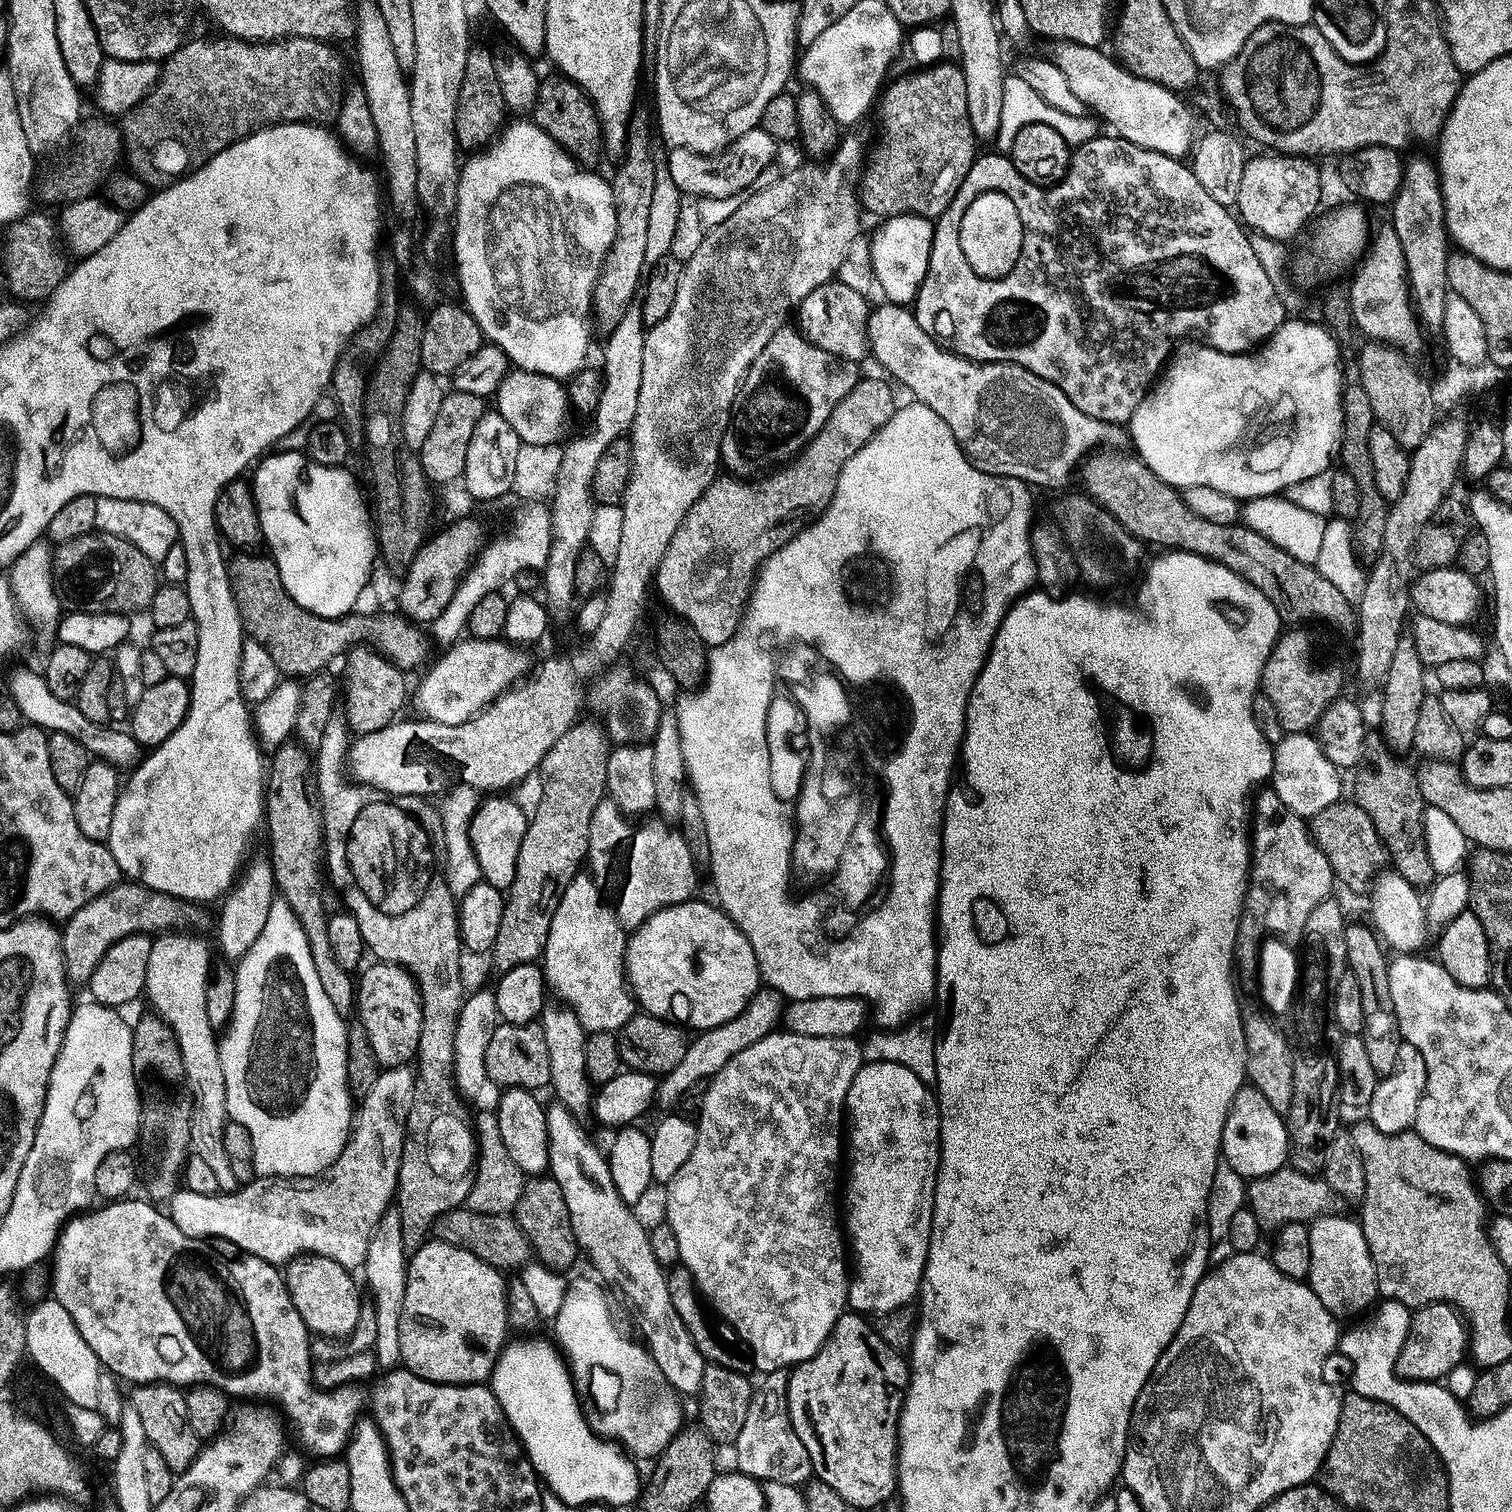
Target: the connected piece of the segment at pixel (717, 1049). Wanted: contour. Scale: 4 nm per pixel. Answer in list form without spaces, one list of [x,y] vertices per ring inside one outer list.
[[[764,986],[756,993],[755,998],[750,1002],[750,1006],[746,1006],[746,1010],[742,1014],[738,1014],[738,1018],[734,1018],[734,1022],[726,1022],[726,1026],[718,1026],[711,1028],[708,1032],[699,1033],[689,1043],[688,1053],[682,1059],[682,1062],[672,1073],[664,1076],[659,1083],[659,1107],[668,1108],[664,1110],[675,1109],[672,1107],[675,1104],[677,1107],[688,1095],[689,1090],[699,1088],[705,1082],[711,1081],[712,1077],[718,1075],[723,1068],[730,1066],[730,1062],[734,1058],[738,1058],[738,1054],[742,1054],[742,1050],[750,1050],[750,1046],[754,1046],[773,1035],[781,1027],[785,1007],[784,997],[773,988]]]

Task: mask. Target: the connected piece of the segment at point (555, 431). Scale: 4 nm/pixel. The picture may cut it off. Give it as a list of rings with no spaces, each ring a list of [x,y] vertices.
[[[516,370],[506,377],[496,391],[494,402],[497,404],[496,410],[513,427],[522,444],[552,445],[557,443],[560,428],[566,420],[570,394],[559,380]]]

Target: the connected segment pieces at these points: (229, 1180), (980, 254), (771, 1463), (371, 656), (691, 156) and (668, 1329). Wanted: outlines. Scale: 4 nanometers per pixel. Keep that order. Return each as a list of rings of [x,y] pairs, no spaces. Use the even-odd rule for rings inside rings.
[[[164,934],[153,943],[146,1000],[156,1007],[155,1015],[167,1022],[180,1044],[180,1053],[184,1059],[184,1079],[192,1101],[192,1152],[214,1170],[220,1192],[231,1194],[241,1185],[234,1178],[223,1141],[230,1121],[226,1074],[220,1061],[218,1032],[211,1028],[207,1017],[208,973],[214,956],[208,953],[207,942],[199,938],[201,937],[196,934]]]
[[[1002,194],[986,196],[986,198],[976,196],[976,198],[978,200],[966,206],[958,228],[958,244],[960,244],[964,262],[970,268],[970,272],[988,274],[988,276],[1008,274],[1018,258],[1020,238],[1022,238],[1018,212],[1006,198],[1002,198]]]
[[[787,1371],[767,1373],[764,1389],[755,1393],[734,1445],[735,1467],[761,1482],[782,1482],[800,1488],[813,1479],[814,1473],[810,1454],[806,1446],[802,1446],[802,1438],[798,1438],[788,1413],[788,1378]]]
[[[357,646],[348,653],[348,716],[346,723],[357,737],[374,734],[376,731],[386,730],[397,722],[403,710],[404,703],[409,703],[409,677],[380,655],[375,649],[367,646]]]
[[[761,128],[744,134],[725,152],[715,157],[698,155],[695,152],[673,149],[666,165],[674,184],[687,197],[706,199],[730,199],[751,191],[762,174],[771,166],[780,149],[779,143]]]
[[[556,1102],[553,1103],[553,1108],[547,1109],[548,1115],[548,1149],[550,1150],[550,1176],[558,1182],[558,1186],[562,1186],[562,1194],[566,1198],[566,1206],[570,1206],[570,1218],[574,1222],[574,1234],[576,1235],[577,1242],[580,1243],[581,1253],[585,1257],[589,1256],[592,1259],[592,1264],[596,1268],[600,1268],[603,1264],[613,1264],[614,1267],[620,1271],[620,1276],[624,1279],[624,1292],[622,1291],[623,1299],[626,1301],[629,1309],[635,1317],[641,1318],[643,1321],[644,1331],[641,1333],[643,1343],[646,1345],[648,1354],[652,1358],[652,1363],[656,1369],[664,1375],[663,1383],[667,1387],[671,1388],[673,1392],[679,1394],[681,1397],[687,1398],[686,1396],[699,1397],[703,1390],[703,1374],[706,1367],[706,1361],[704,1355],[698,1350],[698,1346],[694,1346],[694,1338],[690,1338],[690,1330],[686,1330],[686,1326],[682,1323],[682,1317],[679,1316],[678,1310],[674,1310],[674,1301],[670,1299],[670,1286],[668,1285],[669,1273],[662,1267],[658,1262],[658,1258],[654,1258],[654,1246],[650,1246],[650,1238],[648,1237],[649,1229],[644,1228],[644,1224],[635,1216],[633,1209],[629,1205],[624,1204],[622,1198],[619,1196],[618,1190],[615,1188],[615,1183],[612,1181],[611,1166],[609,1161],[605,1158],[605,1155],[600,1154],[599,1150],[592,1145],[591,1140],[584,1134],[583,1130],[580,1129],[580,1122],[577,1117],[573,1116],[563,1104]]]

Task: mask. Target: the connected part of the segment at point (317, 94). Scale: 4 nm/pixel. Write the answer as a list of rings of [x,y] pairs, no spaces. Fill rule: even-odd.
[[[293,36],[275,42],[227,42],[228,44],[203,44],[196,40],[185,43],[176,53],[163,61],[160,74],[160,83],[149,96],[135,108],[133,112],[123,117],[122,122],[127,124],[128,130],[123,133],[124,146],[127,148],[140,148],[144,140],[148,140],[148,148],[156,148],[155,160],[160,160],[160,168],[164,172],[178,172],[182,177],[190,176],[199,168],[208,164],[215,156],[222,154],[235,144],[241,144],[243,140],[249,140],[255,132],[262,132],[265,128],[276,128],[279,124],[314,124],[317,126],[328,126],[336,122],[340,116],[340,110],[345,104],[344,88],[344,64],[341,58],[330,48],[327,43],[319,40],[307,40]],[[132,124],[136,124],[136,140],[132,140]]]

